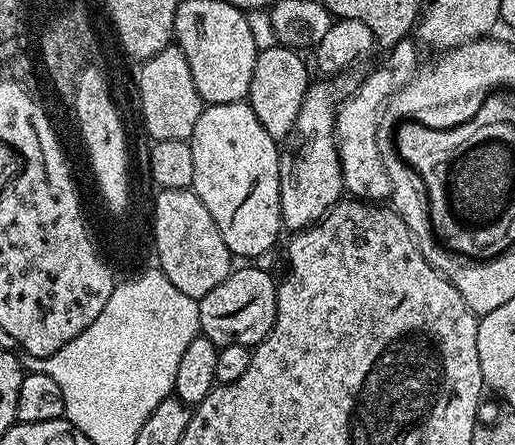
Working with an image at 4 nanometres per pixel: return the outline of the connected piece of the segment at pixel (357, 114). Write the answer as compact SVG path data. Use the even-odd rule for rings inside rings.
M404 38L387 52L385 65L378 66L357 89L339 104L334 135L337 137L338 159L341 161L342 182L345 190L355 198L378 203L390 195L388 175L384 173L383 161L376 146L378 116L386 101L399 91L416 72L418 60L417 44Z

